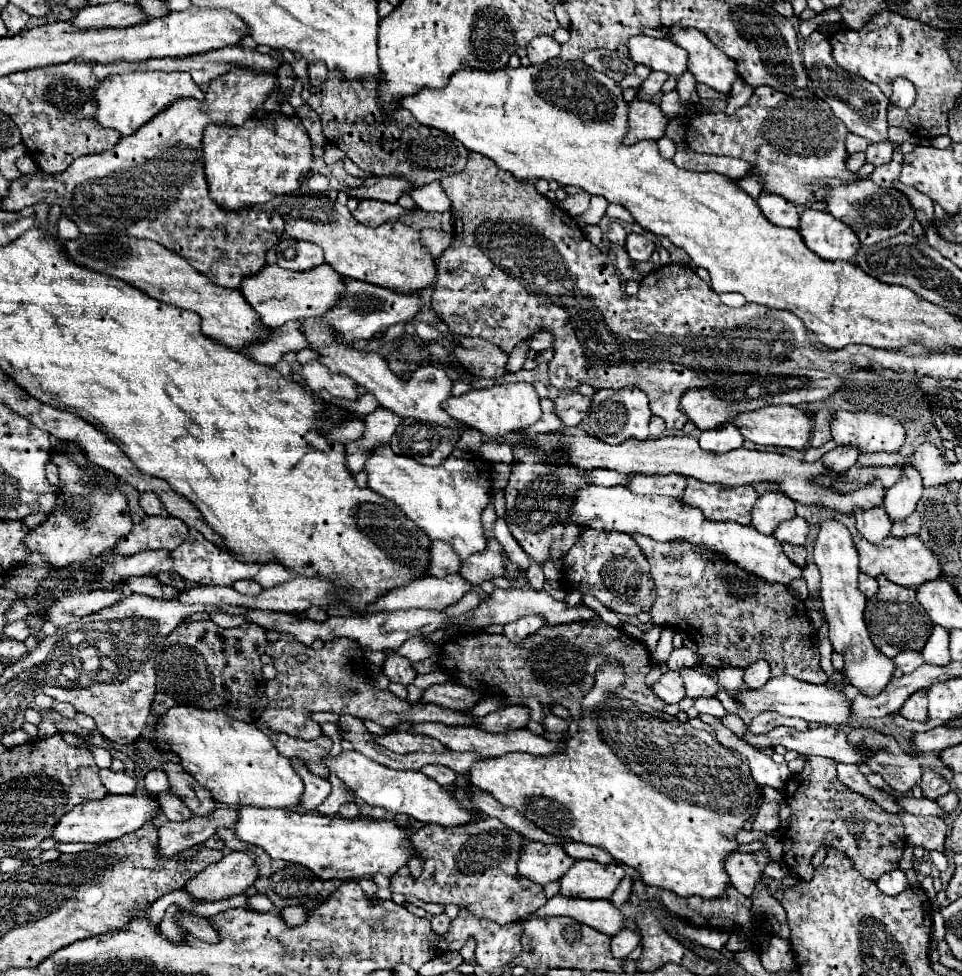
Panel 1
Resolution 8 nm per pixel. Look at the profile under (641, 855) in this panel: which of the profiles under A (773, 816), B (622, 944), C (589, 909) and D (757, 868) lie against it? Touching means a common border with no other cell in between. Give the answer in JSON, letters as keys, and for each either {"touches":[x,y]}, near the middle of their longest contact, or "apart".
{"A":{"touches":[756,812]},"B":"apart","C":"apart","D":{"touches":[725,868]}}

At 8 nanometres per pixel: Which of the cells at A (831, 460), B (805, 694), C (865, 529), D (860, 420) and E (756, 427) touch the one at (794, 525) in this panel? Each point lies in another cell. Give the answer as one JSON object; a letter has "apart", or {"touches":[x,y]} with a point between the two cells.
{"A":"apart","B":"apart","C":"apart","D":"apart","E":"apart"}

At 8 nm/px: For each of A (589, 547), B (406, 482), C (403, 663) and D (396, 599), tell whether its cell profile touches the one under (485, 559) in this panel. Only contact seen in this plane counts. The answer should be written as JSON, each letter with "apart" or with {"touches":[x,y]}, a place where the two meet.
{"A":"apart","B":{"touches":[477,552]},"C":"apart","D":{"touches":[465,578]}}

